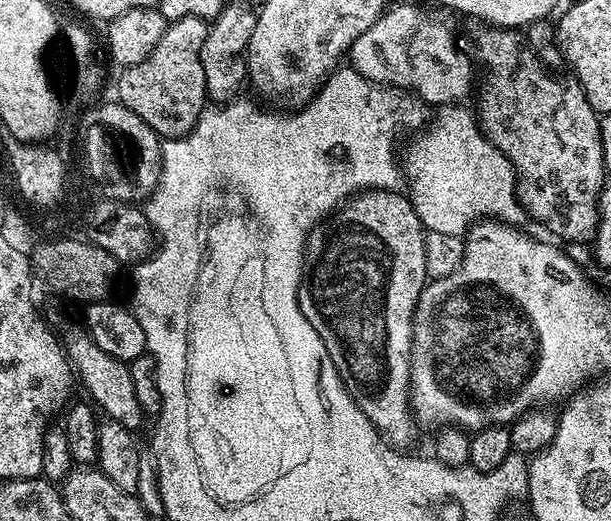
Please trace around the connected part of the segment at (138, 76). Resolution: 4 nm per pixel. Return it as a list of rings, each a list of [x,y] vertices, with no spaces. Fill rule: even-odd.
[[[177,17],[168,24],[161,43],[141,63],[126,66],[119,77],[119,100],[133,115],[145,119],[160,138],[186,137],[199,122],[208,104],[205,67],[201,67],[201,47],[209,25],[202,17]]]

